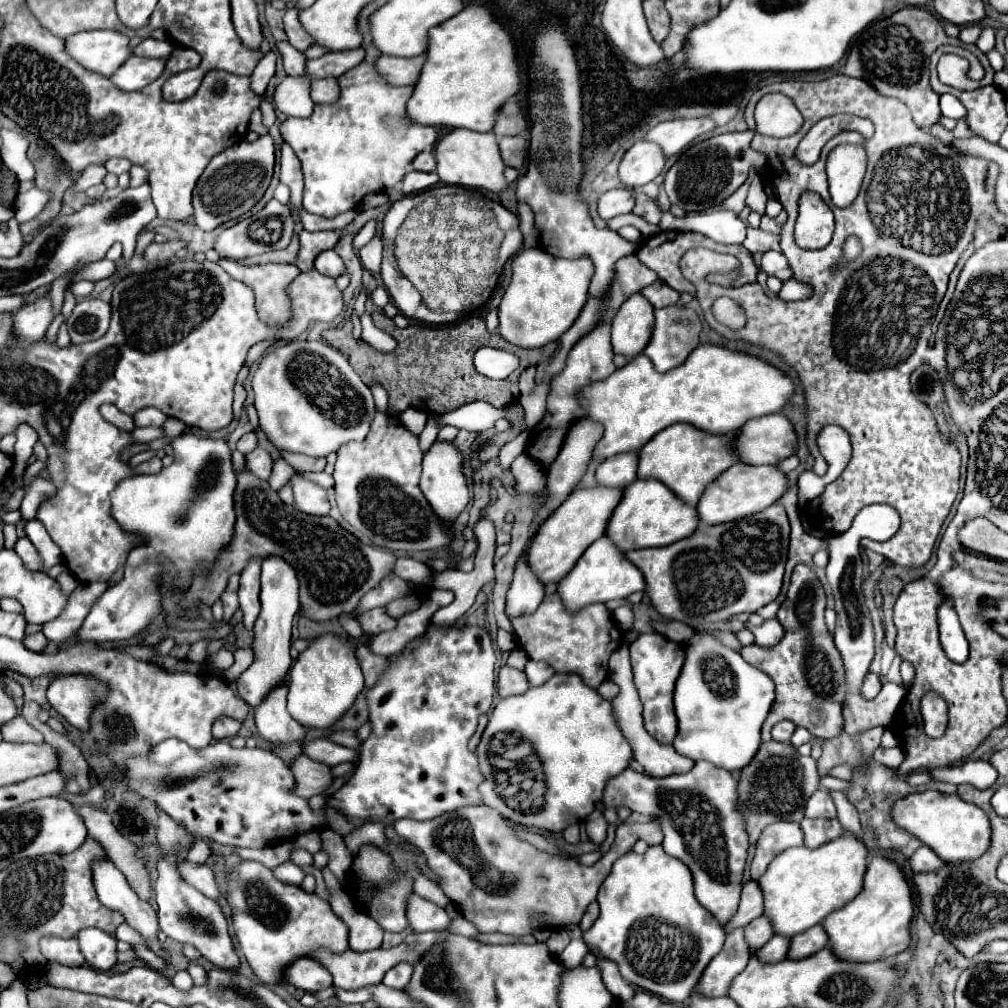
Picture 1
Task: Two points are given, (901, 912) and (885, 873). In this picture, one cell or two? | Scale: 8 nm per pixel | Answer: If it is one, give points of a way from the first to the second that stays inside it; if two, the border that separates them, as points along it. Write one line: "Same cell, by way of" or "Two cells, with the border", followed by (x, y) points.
Same cell, by way of (899, 893)

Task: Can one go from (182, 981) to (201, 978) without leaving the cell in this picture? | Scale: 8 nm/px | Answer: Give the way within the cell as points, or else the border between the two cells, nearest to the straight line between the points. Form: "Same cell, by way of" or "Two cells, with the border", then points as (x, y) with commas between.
Two cells, with the border (187, 970), (189, 972), (189, 975), (192, 977), (194, 986)

